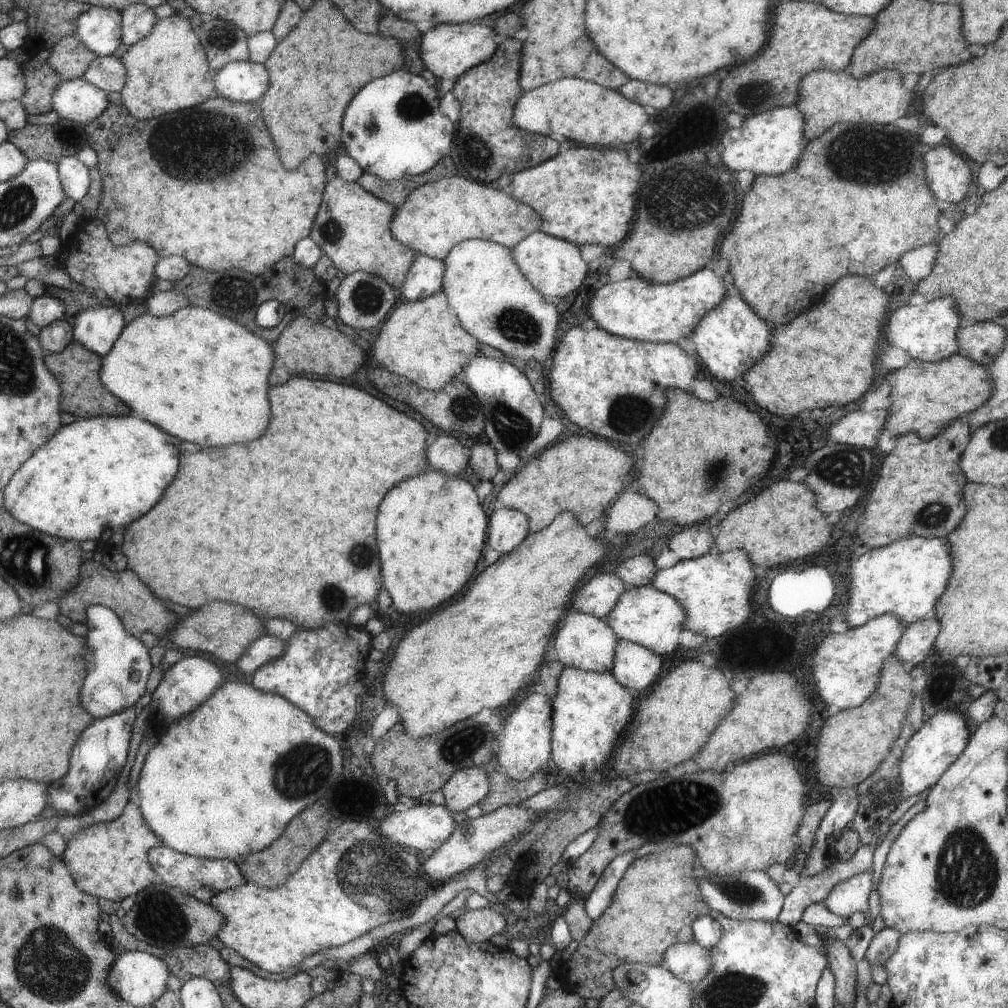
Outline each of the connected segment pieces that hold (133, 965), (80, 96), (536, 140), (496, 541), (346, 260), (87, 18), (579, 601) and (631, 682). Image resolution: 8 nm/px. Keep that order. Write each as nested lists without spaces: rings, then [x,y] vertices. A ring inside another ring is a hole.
[[[126,951],[119,955],[108,978],[108,985],[136,1007],[157,1002],[166,991],[165,982],[165,961],[145,951]]]
[[[81,77],[63,81],[53,95],[54,110],[61,120],[88,124],[109,108],[109,93]]]
[[[520,35],[509,37],[504,41],[498,41],[499,46],[497,46],[497,50],[492,54],[492,57],[469,69],[461,77],[457,77],[451,90],[460,106],[455,136],[457,142],[453,142],[453,146],[459,150],[457,152],[457,160],[459,160],[461,168],[474,181],[493,184],[501,174],[510,176],[517,171],[537,166],[543,160],[549,160],[558,153],[559,139],[540,135],[539,133],[530,133],[520,129],[512,122],[514,106],[525,91],[519,83],[521,70],[521,60],[519,58],[522,56],[521,42],[519,40],[521,40]]]
[[[507,507],[497,508],[488,520],[487,550],[497,550],[501,555],[509,553],[528,534],[528,515]]]
[[[336,176],[328,182],[327,186],[324,186],[324,200],[316,214],[315,222],[313,222],[308,237],[319,246],[321,252],[327,255],[329,260],[333,262],[334,267],[343,274],[348,275],[357,271],[365,271],[385,279],[389,286],[399,288],[412,266],[417,252],[412,247],[400,243],[390,233],[390,223],[395,214],[395,208],[391,204],[369,194],[357,182],[348,183]]]
[[[91,7],[77,21],[77,35],[99,56],[111,55],[124,42],[124,18],[114,8]]]
[[[595,573],[576,590],[572,605],[575,611],[602,618],[616,606],[620,594],[627,586],[615,574]]]
[[[620,639],[615,648],[613,666],[609,672],[621,686],[645,693],[645,688],[655,684],[661,670],[661,658],[648,647]]]

